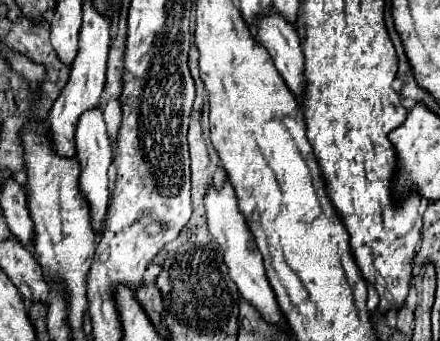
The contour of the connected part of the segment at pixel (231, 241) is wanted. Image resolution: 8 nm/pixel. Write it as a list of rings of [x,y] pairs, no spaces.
[[[227,176],[221,182],[219,188],[215,188],[213,182],[207,186],[205,216],[207,216],[209,232],[215,238],[215,242],[219,244],[219,248],[223,252],[223,258],[225,258],[225,264],[229,268],[229,276],[237,284],[241,296],[247,298],[247,302],[251,302],[263,314],[263,318],[267,318],[267,322],[279,322],[281,320],[281,310],[279,310],[275,294],[273,294],[273,290],[271,290],[271,286],[267,282],[261,252],[259,252],[259,248],[255,244],[255,238],[253,238],[253,234],[251,234],[251,230],[247,226],[245,216],[241,214],[241,210],[237,206],[237,194],[235,194],[235,188],[231,186]]]

